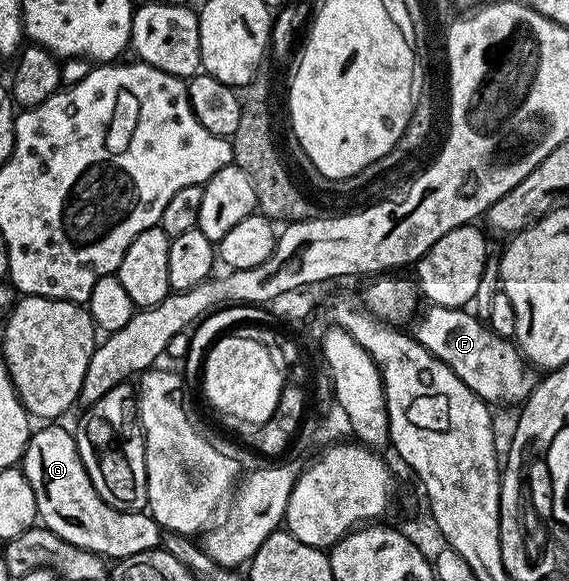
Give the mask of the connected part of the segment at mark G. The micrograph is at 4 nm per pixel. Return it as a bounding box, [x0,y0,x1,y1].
[20,424,163,560]

